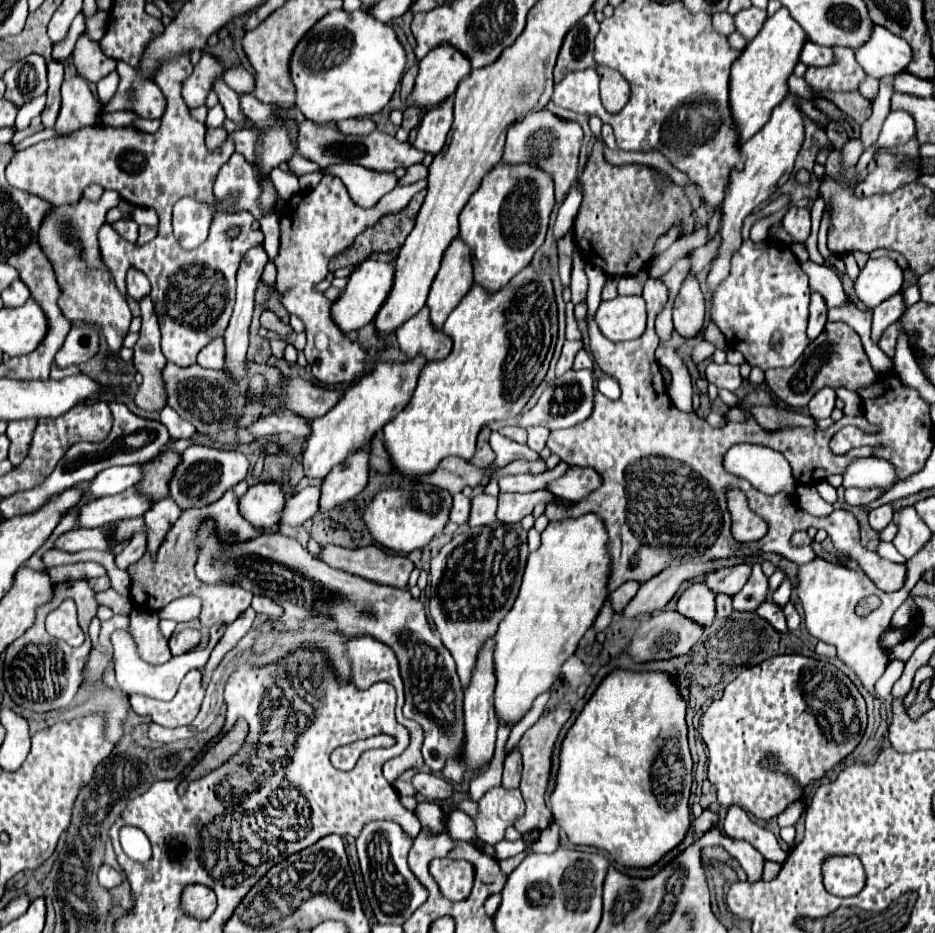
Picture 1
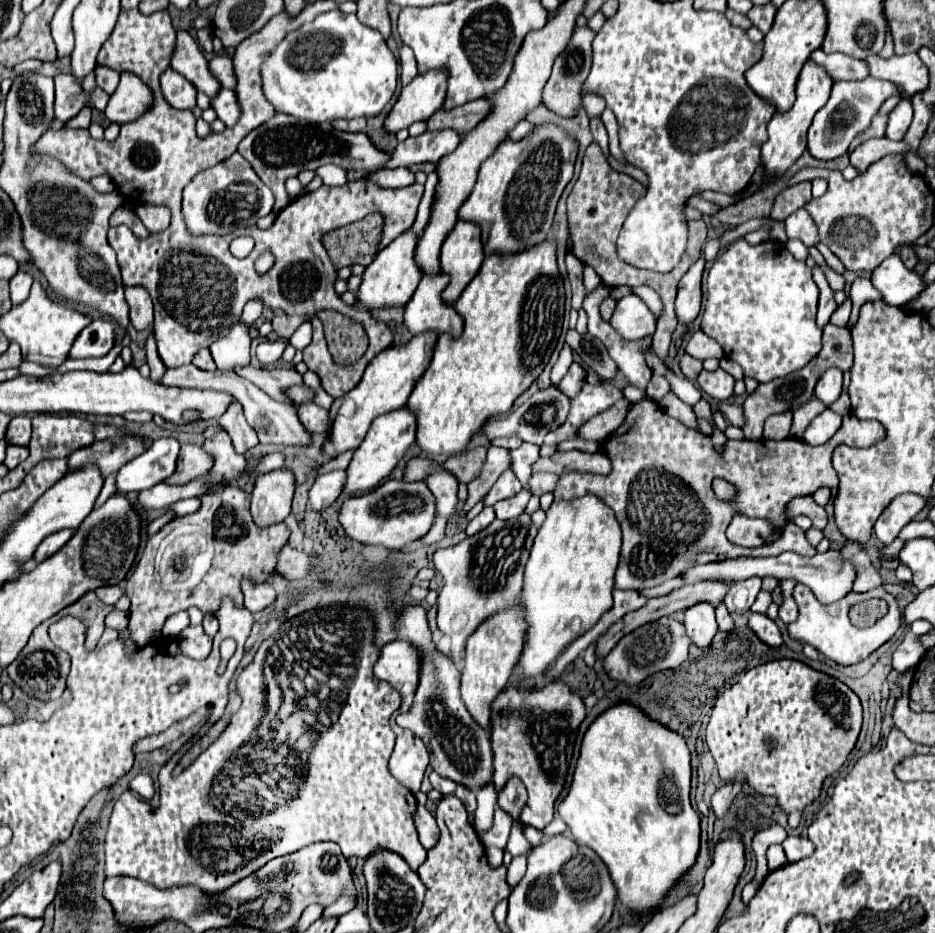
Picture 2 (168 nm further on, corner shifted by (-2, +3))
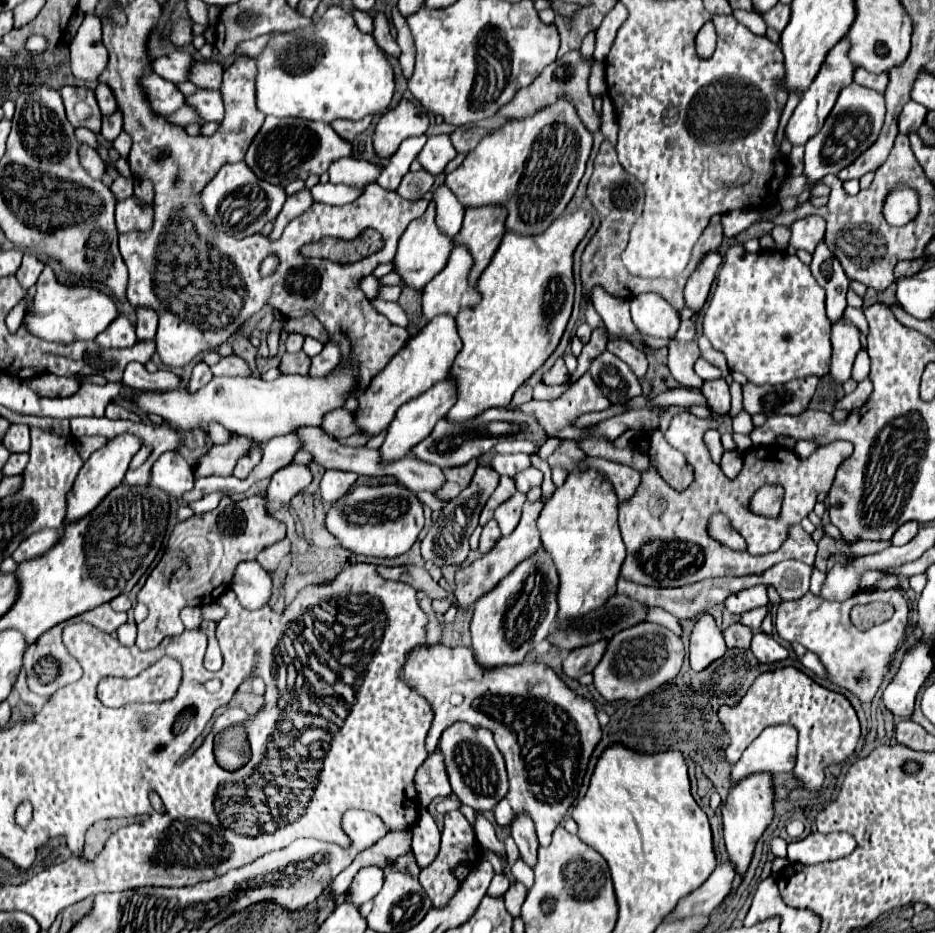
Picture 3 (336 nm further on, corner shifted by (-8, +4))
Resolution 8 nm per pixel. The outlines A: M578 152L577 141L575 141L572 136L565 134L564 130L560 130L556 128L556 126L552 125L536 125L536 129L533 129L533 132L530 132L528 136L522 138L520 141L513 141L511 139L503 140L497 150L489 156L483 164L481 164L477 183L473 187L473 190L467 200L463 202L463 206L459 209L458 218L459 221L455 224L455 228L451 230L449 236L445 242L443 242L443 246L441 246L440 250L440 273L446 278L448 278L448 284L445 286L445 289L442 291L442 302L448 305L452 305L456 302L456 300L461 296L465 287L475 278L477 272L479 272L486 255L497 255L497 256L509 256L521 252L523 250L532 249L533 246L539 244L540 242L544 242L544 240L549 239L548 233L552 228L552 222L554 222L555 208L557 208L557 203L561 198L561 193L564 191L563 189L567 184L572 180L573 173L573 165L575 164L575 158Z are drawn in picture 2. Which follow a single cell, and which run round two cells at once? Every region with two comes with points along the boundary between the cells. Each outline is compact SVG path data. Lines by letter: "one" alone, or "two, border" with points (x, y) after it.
A: two, border (459, 220), (471, 221), (479, 227), (483, 251), (486, 254)

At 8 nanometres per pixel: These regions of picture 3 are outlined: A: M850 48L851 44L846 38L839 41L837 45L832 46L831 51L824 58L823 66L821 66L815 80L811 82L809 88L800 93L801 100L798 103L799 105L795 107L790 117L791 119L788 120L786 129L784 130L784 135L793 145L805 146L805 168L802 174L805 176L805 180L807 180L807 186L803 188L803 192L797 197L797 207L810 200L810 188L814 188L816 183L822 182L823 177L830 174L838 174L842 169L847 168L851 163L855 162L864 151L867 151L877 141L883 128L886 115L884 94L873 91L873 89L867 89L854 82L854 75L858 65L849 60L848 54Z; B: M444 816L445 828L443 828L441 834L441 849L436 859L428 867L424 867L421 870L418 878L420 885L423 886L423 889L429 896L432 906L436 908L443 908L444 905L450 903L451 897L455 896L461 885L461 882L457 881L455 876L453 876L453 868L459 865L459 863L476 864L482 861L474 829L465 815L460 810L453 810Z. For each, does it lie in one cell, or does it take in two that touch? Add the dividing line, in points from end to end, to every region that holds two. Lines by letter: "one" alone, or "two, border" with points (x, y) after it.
A: two, border (853, 82), (838, 94), (823, 124), (805, 145)
B: one

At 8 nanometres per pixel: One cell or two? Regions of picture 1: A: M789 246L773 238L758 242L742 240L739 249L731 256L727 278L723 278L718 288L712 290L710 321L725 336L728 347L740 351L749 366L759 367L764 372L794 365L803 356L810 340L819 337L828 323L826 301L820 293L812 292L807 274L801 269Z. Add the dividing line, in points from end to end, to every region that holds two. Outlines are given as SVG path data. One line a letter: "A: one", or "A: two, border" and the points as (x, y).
A: two, border (812, 292), (809, 297), (809, 312), (805, 329), (806, 337), (809, 340)

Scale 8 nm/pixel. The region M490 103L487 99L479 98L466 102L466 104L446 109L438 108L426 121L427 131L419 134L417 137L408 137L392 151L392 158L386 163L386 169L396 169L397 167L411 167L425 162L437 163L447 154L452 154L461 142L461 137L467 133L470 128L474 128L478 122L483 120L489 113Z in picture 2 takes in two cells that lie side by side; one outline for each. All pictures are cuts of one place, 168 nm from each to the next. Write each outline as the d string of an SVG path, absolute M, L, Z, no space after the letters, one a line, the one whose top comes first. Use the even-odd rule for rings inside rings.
M479 98L466 104L446 109L438 108L426 121L427 131L455 129L460 135L474 128L489 113L490 103L487 99Z
M455 129L426 131L417 137L408 137L392 151L386 169L411 167L425 162L437 163L447 154L452 154L461 142L462 135Z

